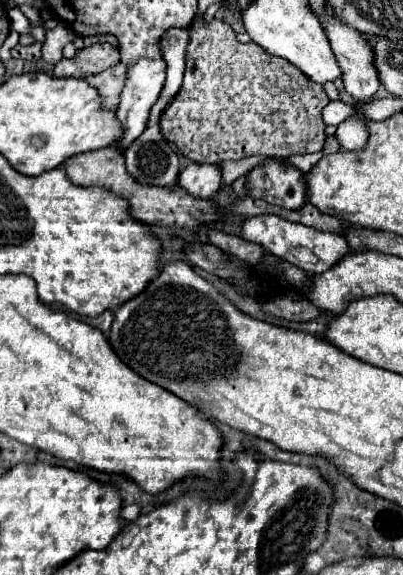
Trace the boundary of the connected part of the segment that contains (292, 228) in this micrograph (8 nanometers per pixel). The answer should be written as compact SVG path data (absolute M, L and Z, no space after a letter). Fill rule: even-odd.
M257 215L257 217L245 219L241 223L241 237L261 245L265 251L269 251L313 275L327 271L331 265L337 263L337 259L341 259L345 253L349 253L349 245L345 243L343 235L323 233L323 231L317 231L317 229L301 225L301 223L285 221L279 215Z

